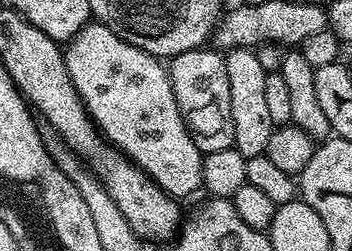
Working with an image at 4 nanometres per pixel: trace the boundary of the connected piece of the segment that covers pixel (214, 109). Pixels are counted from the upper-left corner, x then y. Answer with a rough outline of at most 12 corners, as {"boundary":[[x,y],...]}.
{"boundary":[[226,56],[168,63],[176,105],[203,156],[234,146]]}

